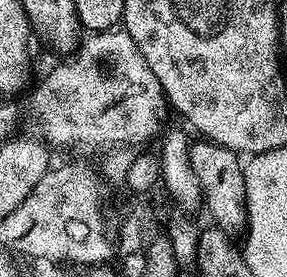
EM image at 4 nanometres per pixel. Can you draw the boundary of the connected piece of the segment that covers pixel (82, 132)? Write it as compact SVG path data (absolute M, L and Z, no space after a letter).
M124 28L98 30L96 32L86 33L84 37L80 39L79 45L72 57L68 60L61 60L61 63L38 84L37 91L33 94L33 114L37 117L38 124L41 125L41 131L39 131L40 137L44 139L54 151L56 151L56 149L65 150L68 146L86 146L89 150L95 149L96 146L105 146L104 148L132 147L134 145L132 142L143 142L151 137L157 129L159 129L158 131L162 129L161 109L166 109L166 106L165 94L161 90L161 85L155 76L155 72L151 72L147 60L143 60L139 48L133 43L131 36Z

